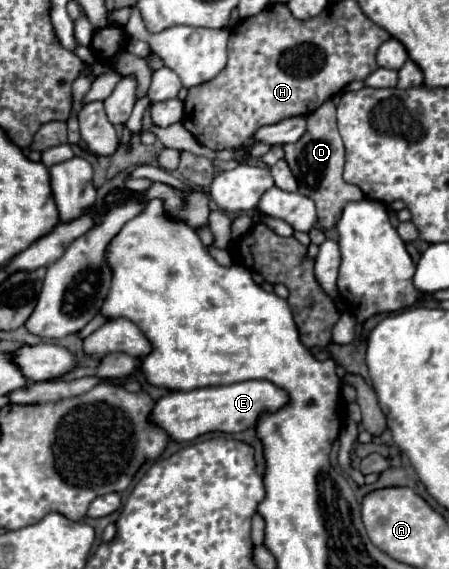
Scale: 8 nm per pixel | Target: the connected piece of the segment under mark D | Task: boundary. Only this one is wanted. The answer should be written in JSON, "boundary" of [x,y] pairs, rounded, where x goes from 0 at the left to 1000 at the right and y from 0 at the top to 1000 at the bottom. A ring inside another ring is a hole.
{"boundary":[[[731,174],[686,206],[686,223],[673,244],[633,255],[633,265],[637,265],[637,286],[646,290],[664,318],[664,336],[704,357],[708,392],[717,395],[717,402],[735,402],[748,395],[753,378],[762,378],[762,364],[771,364],[771,357],[811,350],[806,336],[793,325],[780,325],[762,315],[766,251],[748,227],[748,188],[739,174]]]}

